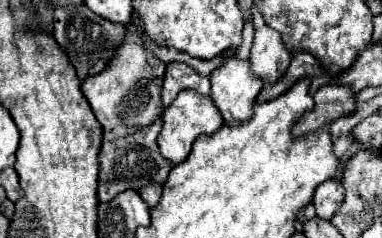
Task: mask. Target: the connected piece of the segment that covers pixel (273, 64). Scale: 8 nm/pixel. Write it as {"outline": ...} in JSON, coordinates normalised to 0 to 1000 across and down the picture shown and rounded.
{"outline":[[[683,80],[668,88],[668,164],[657,197],[657,290],[694,349],[720,349],[757,282],[762,223],[741,189],[741,155]]]}

